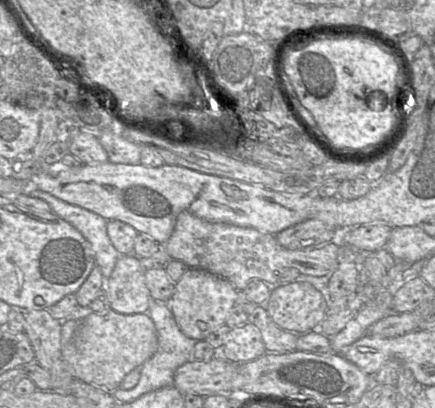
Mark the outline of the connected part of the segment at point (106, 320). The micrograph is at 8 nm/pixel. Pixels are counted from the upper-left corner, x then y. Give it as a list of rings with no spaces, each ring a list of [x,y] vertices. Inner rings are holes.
[[[115,311],[92,313],[75,321],[62,321],[61,351],[71,373],[99,389],[115,391],[124,377],[140,367],[156,352],[158,338],[155,325],[147,313],[120,314]]]

